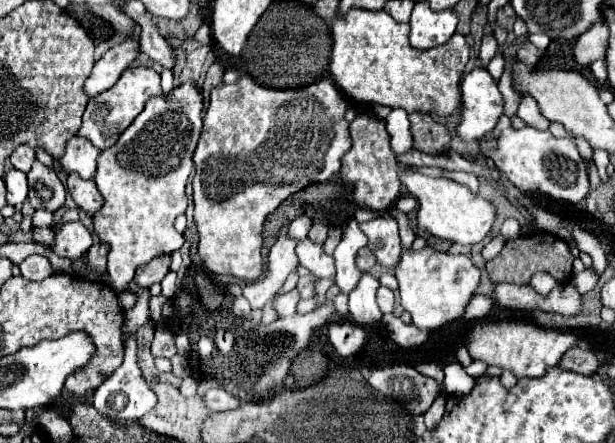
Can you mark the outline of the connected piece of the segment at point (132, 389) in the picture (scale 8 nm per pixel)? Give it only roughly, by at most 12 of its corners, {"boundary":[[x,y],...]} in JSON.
{"boundary":[[135,335],[125,361],[93,395],[117,423],[139,421],[157,397],[137,367]]}

